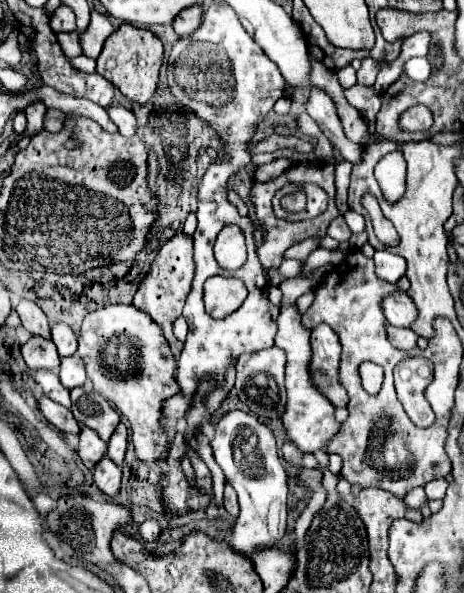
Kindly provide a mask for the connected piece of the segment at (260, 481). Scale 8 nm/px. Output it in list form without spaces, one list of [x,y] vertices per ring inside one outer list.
[[[230,410],[216,424],[214,438],[210,442],[218,466],[226,474],[226,482],[236,490],[240,514],[236,522],[224,532],[224,542],[234,548],[234,552],[252,556],[258,550],[272,548],[286,534],[286,496],[288,496],[288,476],[278,458],[276,440],[270,428],[258,422],[256,416],[244,410]]]

